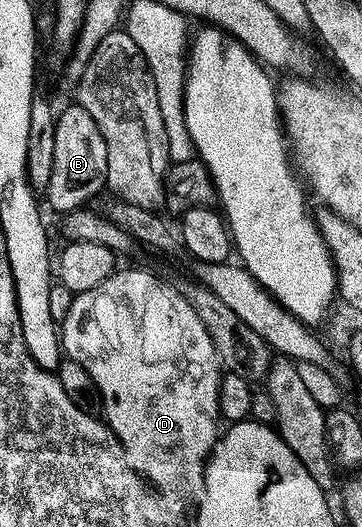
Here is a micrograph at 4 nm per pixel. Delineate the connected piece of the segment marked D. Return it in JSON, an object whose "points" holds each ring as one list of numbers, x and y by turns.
{"points":[[119,268,92,291,84,291,75,296,68,315,60,322,60,344,65,356,84,367,84,371,91,376,101,400,106,404,105,409,107,403,110,404,104,414,104,420,110,426,114,436,118,438,119,443,122,444,122,452,126,454,126,462,140,476,146,478,155,489,165,491,167,494,181,494,181,489,201,490,202,475,206,472,206,462,220,436,218,388,224,376,224,369,218,360,218,352,212,339,208,339,208,331,204,331,204,323,200,323,200,315,196,315,196,311,192,311,188,299,183,297,177,288,173,289,168,282,161,281,156,274,149,273,146,269]]}

